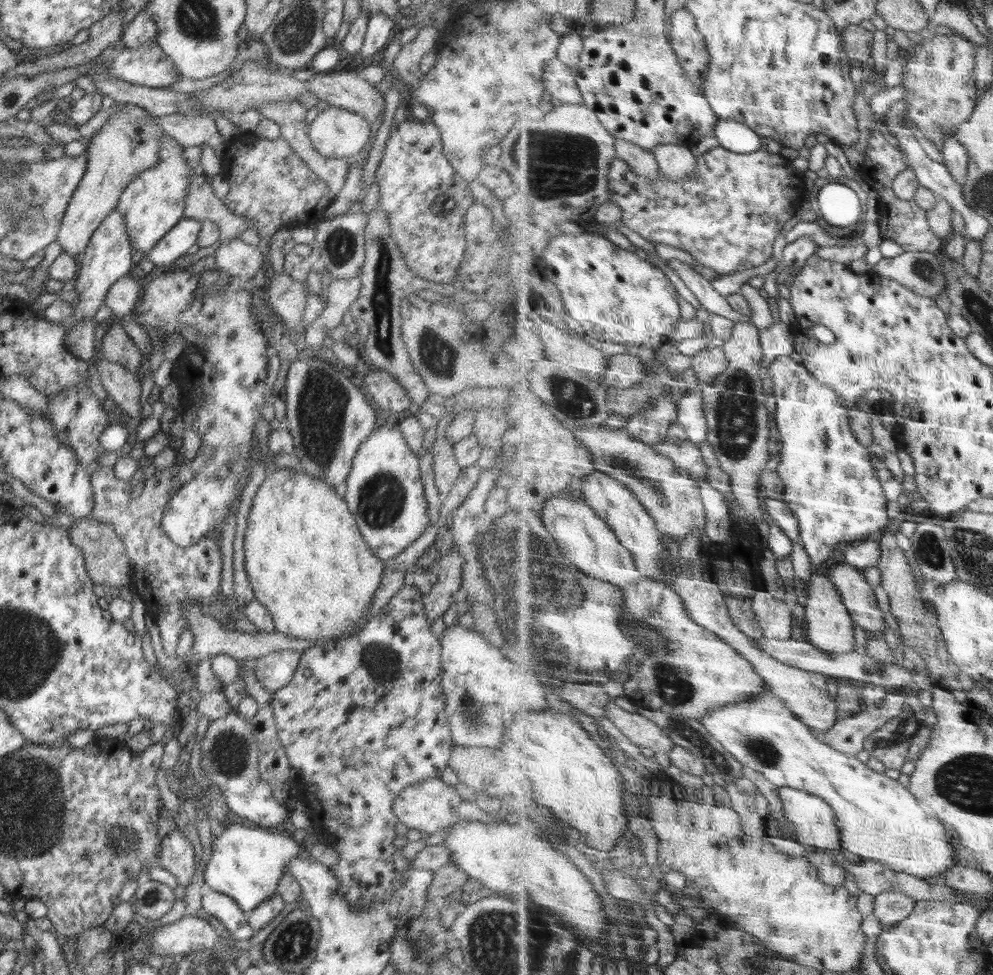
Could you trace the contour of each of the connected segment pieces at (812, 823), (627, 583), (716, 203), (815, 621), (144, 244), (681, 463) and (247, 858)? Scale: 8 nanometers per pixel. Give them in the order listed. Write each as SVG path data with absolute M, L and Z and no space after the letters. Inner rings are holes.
M788 786L780 787L779 796L783 803L785 817L795 826L798 842L813 849L838 852L842 849L843 832L839 827L835 808L827 800L824 800L824 797Z
M565 496L551 498L545 502L543 520L559 541L563 557L589 576L624 589L634 586L643 577L644 574L639 571L631 550L620 542L611 524L585 500Z
M719 146L714 148L702 156L698 157L700 161L698 168L691 174L691 177L679 183L669 179L666 175L662 174L658 177L657 182L650 180L648 177L640 176L635 169L631 167L631 164L622 158L618 158L611 168L611 200L619 204L624 212L625 216L623 222L636 233L640 233L646 240L658 244L669 244L675 246L680 250L684 250L691 254L691 256L701 264L714 269L717 275L731 275L744 270L750 270L752 268L758 268L759 266L767 265L774 260L774 244L778 240L778 236L781 236L783 227L788 224L788 220L792 220L796 213L800 209L800 202L807 195L806 188L804 187L804 174L799 172L794 166L793 160L784 158L780 153L774 154L770 150L758 150L751 154L744 155L742 153L733 152L731 149Z
M814 575L809 582L808 591L810 595L807 601L805 624L807 640L826 652L854 652L856 650L856 634L854 634L856 624L836 583L830 580L830 576Z
M165 134L160 139L160 159L152 168L132 180L120 195L116 211L124 215L126 235L129 236L134 252L147 254L149 250L167 234L184 217L185 198L191 176L196 173L195 168L190 168L183 158L186 148L178 145L176 139Z
M689 440L684 444L660 441L649 445L664 456L671 458L680 468L688 469L700 482L709 482L709 466L699 444Z
M243 823L224 824L213 836L212 854L203 872L206 889L229 896L243 911L254 910L261 902L277 894L278 883L287 872L287 864L306 851L306 846L294 833Z

